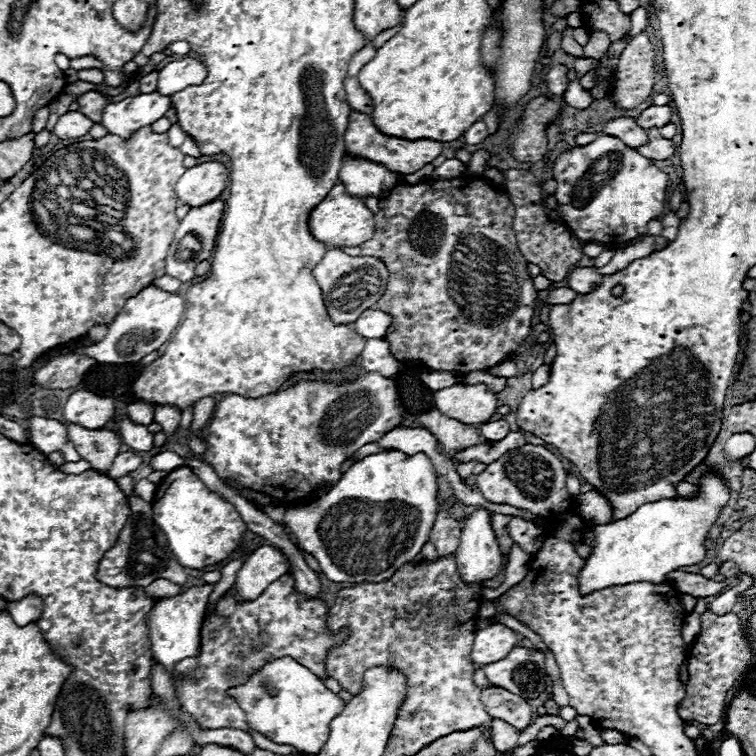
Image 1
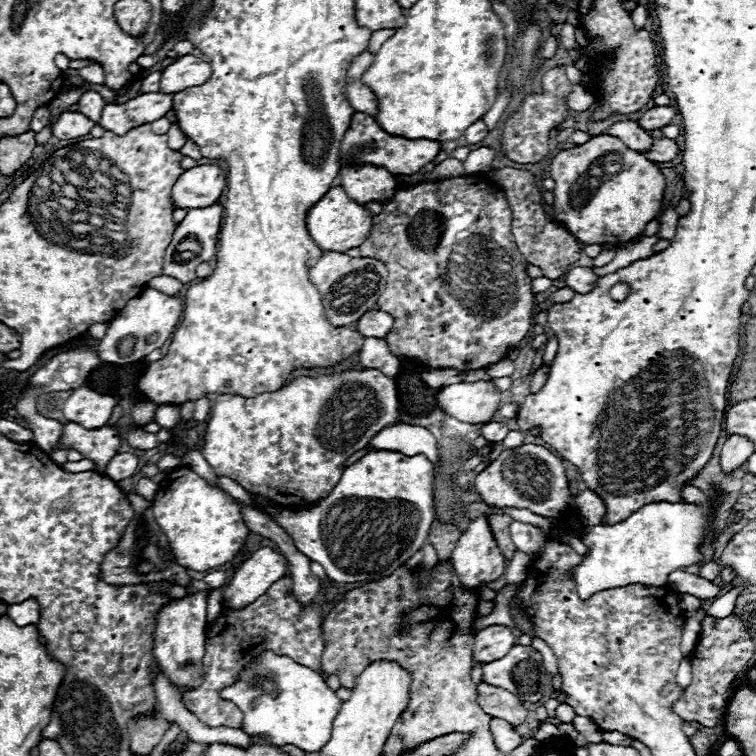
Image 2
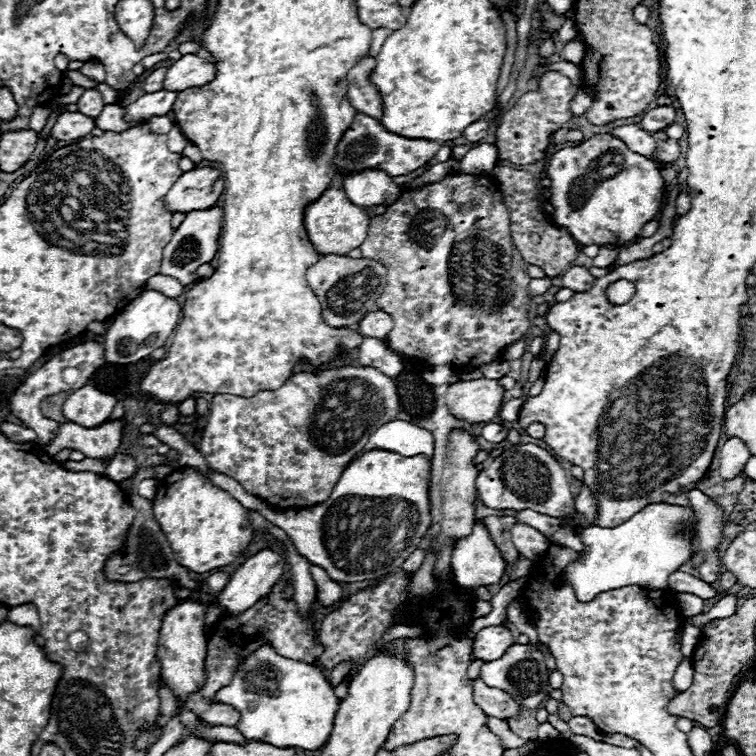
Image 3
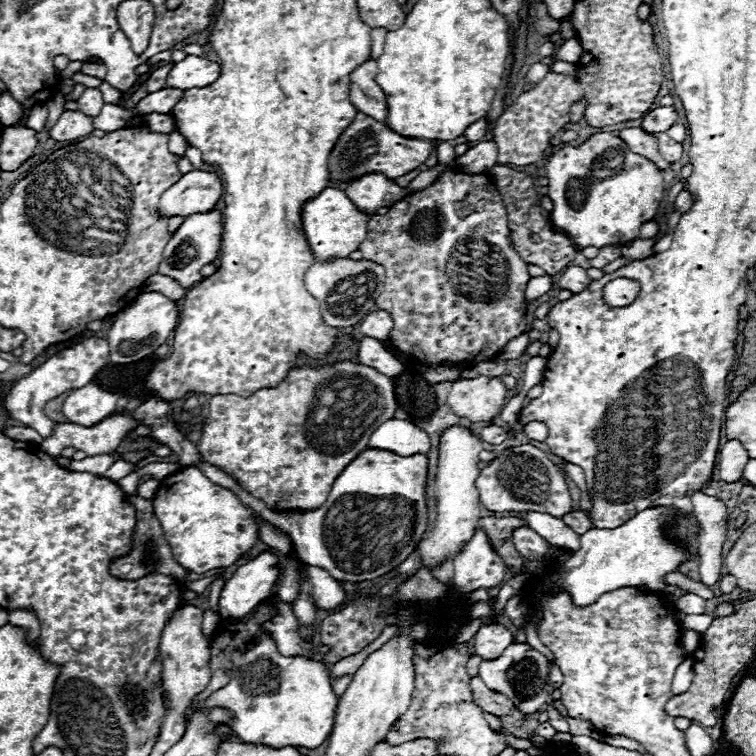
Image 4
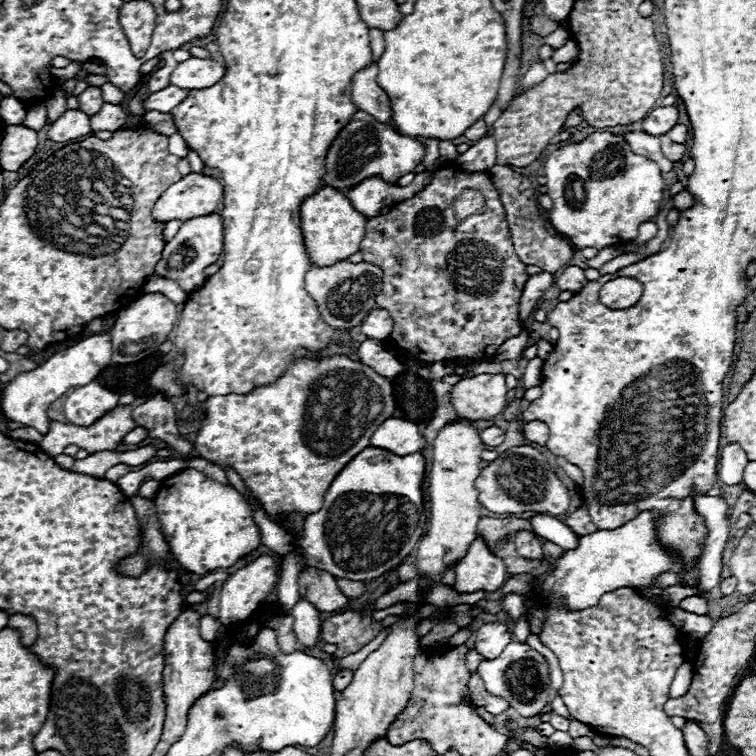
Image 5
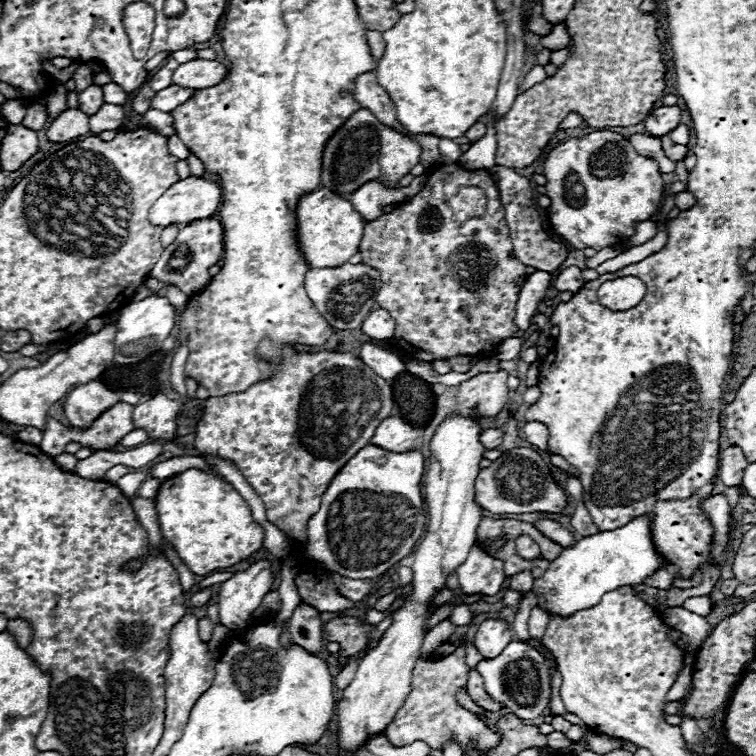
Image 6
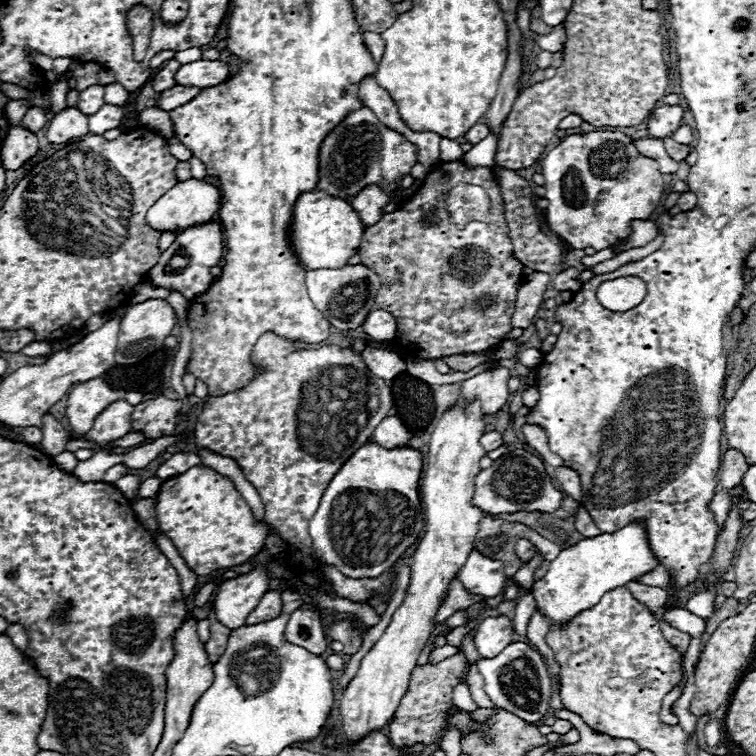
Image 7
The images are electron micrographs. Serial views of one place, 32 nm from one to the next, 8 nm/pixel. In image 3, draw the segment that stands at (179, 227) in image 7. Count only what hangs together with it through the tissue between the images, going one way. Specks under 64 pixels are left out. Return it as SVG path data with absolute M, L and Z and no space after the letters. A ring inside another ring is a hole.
M194 168L184 172L180 180L164 196L166 208L174 212L194 212L216 206L224 192L222 172L216 168Z

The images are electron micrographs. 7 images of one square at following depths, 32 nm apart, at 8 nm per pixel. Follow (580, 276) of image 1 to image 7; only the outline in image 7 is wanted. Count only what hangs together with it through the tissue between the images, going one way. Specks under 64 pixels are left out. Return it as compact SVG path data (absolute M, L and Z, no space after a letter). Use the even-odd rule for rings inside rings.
M568 268L568 270L564 270L564 272L560 272L560 274L556 274L554 278L552 278L552 288L556 288L556 290L578 290L580 288L580 284L578 284L578 270L576 268Z

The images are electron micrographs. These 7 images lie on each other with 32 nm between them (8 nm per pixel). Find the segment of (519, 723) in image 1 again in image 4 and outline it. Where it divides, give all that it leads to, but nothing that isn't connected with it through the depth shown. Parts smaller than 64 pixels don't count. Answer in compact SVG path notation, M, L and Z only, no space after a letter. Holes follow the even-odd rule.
M474 676L470 680L470 688L472 688L472 700L474 700L474 704L480 706L488 714L502 716L502 714L508 714L514 708L514 704L506 696L488 690L486 684L480 680L480 676Z

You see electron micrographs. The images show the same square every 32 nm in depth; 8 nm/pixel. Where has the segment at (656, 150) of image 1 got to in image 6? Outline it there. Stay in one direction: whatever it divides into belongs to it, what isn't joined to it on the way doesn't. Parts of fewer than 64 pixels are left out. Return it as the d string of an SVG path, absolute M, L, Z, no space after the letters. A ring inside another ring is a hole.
M662 136L660 140L662 140L664 152L666 152L666 156L668 156L670 160L676 160L676 162L678 162L678 160L684 160L684 158L686 158L686 146L672 142L668 136Z

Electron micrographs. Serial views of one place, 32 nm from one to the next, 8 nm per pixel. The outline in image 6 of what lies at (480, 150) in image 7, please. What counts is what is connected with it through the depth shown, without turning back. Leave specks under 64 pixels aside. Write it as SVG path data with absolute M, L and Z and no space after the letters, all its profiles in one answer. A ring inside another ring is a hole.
M486 115L486 126L488 128L488 134L478 140L476 144L472 144L472 148L468 152L464 152L460 156L460 164L466 168L466 170L480 170L480 168L486 168L490 170L496 162L494 162L494 156L496 156L496 132L492 130L493 115Z

